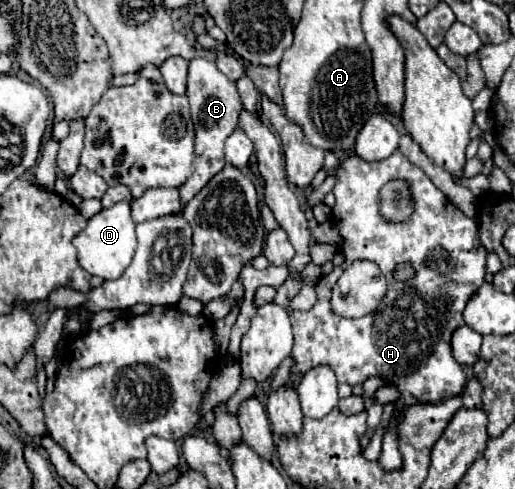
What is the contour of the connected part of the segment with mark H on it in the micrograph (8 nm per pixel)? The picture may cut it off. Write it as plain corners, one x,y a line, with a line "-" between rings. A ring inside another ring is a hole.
399,150
377,162
365,162
353,154
341,162
335,176
337,184
333,194
337,202
333,206
333,224
343,238
339,250
345,254
345,262
335,266
331,274
325,274
315,284
319,300
309,312
289,312
295,334
293,374
305,374
315,366
325,364
335,372
337,382
349,386
363,384
371,376
379,376
387,386
395,386
399,398
393,402
395,412
383,434
379,456
381,468
391,472
399,470
403,464
397,442
397,426
403,418
403,410
421,402
439,404
447,398
459,396
465,388
465,372
451,354
451,334
463,326
465,304
485,282
487,250
479,242
475,220
465,216
455,204
449,204
429,176
411,164
-
391,178
409,180
411,190
415,192
415,212
405,224
387,222
379,214
379,188
371,188
371,182
389,182
-
363,258
377,262
389,282
383,306
363,318
337,316
329,304
333,282
355,260
-
401,262
409,262
417,270
413,280
399,282
393,278
393,270
-
437,270
441,270
441,274
-
407,290
411,290
415,298
409,300
405,296

